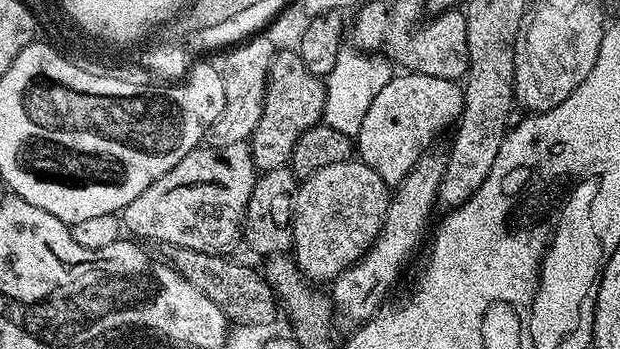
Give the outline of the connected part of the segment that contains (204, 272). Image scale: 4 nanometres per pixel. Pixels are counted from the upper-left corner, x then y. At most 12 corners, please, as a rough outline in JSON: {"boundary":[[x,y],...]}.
{"boundary":[[170,247],[170,265],[229,322],[268,327],[280,307],[263,274]]}

